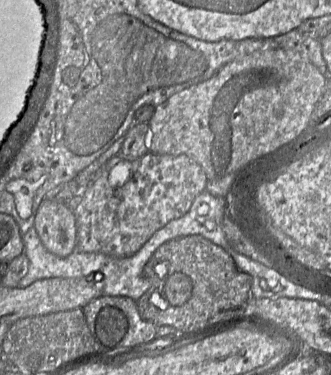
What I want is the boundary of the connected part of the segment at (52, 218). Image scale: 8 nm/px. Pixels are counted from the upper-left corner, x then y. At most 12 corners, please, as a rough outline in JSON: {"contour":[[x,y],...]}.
{"contour":[[51,196],[41,202],[34,228],[59,257],[77,247],[75,213]]}

